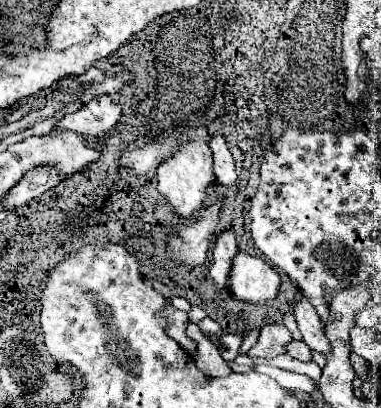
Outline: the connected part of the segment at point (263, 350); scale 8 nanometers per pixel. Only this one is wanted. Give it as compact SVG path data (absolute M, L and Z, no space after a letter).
M265 325L261 329L259 341L249 349L249 357L253 359L271 359L271 357L279 357L285 355L285 347L291 343L291 333L285 325Z

